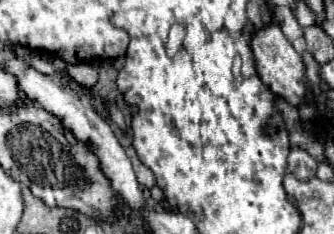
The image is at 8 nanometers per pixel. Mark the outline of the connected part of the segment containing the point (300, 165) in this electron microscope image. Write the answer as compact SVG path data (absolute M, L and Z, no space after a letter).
M292 150L288 156L288 172L292 172L298 180L310 180L316 176L318 162L304 150Z

